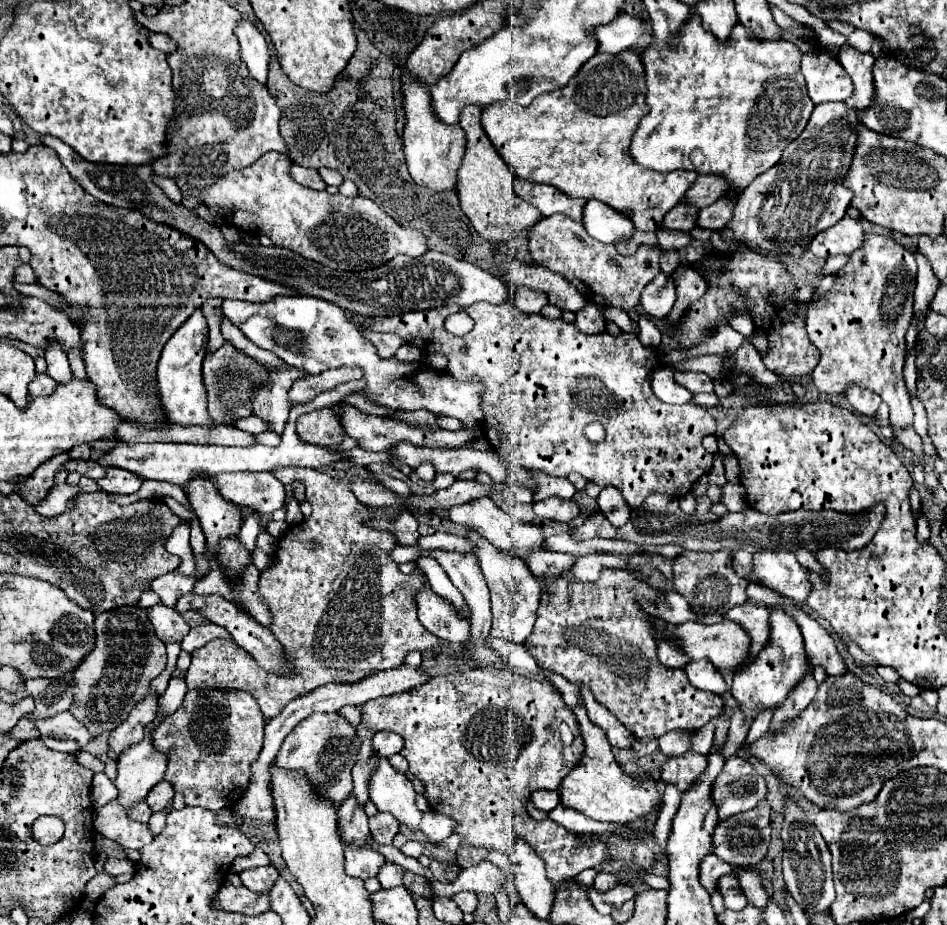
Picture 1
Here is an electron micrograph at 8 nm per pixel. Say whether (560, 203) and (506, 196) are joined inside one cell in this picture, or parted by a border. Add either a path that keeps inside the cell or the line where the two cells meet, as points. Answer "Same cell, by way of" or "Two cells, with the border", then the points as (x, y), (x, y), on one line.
Two cells, with the border (517, 177), (514, 180), (516, 194), (522, 200), (529, 202), (537, 211), (540, 211), (541, 217)

